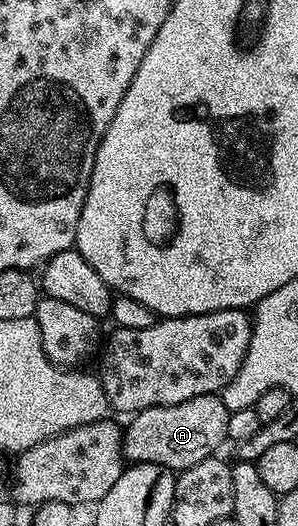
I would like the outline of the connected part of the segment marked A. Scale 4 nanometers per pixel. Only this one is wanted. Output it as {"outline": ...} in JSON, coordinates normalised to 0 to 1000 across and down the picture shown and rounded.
{"outline":[[[728,749],[644,755],[631,762],[604,762],[591,770],[523,770],[460,783],[436,806],[419,806],[409,823],[409,861],[440,882],[520,880],[540,888],[567,888],[587,899],[628,895],[644,884],[708,871],[742,842],[762,840],[765,793],[772,779]]]}

